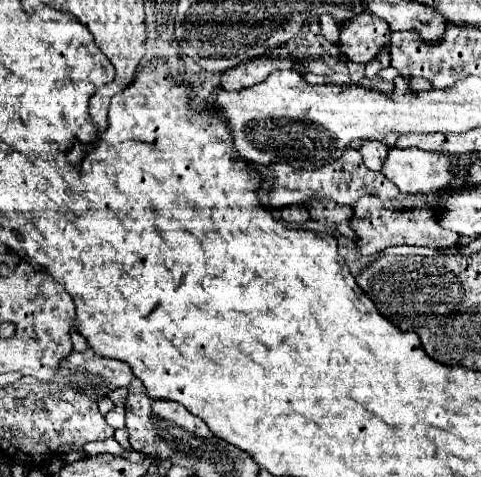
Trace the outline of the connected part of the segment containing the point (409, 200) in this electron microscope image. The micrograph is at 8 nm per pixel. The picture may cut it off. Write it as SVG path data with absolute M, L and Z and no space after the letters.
M345 149L341 159L315 171L295 169L293 165L287 165L287 163L269 165L269 169L273 171L273 189L269 191L269 197L273 199L275 209L281 209L287 203L291 205L291 203L301 203L309 199L329 199L339 205L353 205L353 201L361 199L367 193L377 193L381 201L385 203L385 207L393 207L393 209L409 209L417 205L417 195L399 193L395 185L385 179L385 175L373 173L371 169L367 169L361 161L361 155L355 149Z

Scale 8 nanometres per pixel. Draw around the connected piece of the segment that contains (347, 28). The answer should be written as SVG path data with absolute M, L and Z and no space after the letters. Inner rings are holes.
M369 13L353 17L339 27L339 39L335 47L353 63L367 63L373 59L383 45L389 45L389 25Z

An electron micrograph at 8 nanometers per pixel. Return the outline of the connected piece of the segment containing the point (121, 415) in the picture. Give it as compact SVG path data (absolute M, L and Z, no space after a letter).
M121 405L121 407L115 407L113 411L109 411L109 413L105 415L105 419L107 419L107 423L109 423L113 429L123 427L123 425L125 425L125 407L123 407L123 405Z

